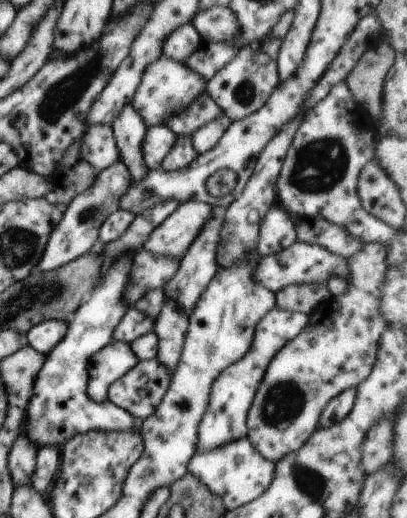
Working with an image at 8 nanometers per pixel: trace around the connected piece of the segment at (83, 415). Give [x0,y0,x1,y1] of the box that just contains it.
[26,254,140,446]

